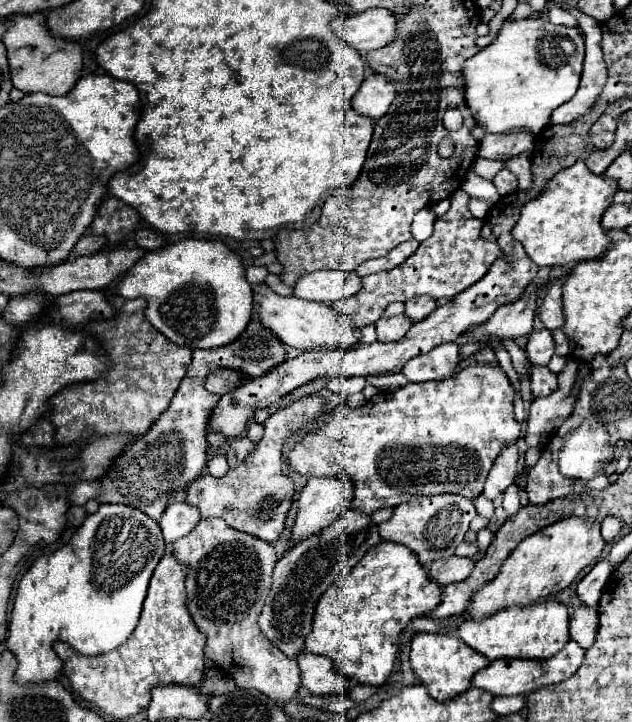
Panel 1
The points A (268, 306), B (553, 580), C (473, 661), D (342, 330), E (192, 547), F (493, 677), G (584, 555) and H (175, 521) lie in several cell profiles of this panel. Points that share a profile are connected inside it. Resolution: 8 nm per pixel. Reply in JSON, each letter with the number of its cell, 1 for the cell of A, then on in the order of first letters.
{"A":1,"B":2,"C":3,"D":1,"E":4,"F":5,"G":2,"H":6}

